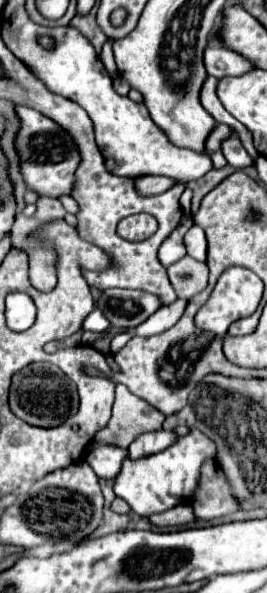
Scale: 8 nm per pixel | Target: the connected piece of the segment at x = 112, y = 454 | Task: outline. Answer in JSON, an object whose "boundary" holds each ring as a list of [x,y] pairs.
{"boundary":[[[102,445],[98,447],[92,455],[86,457],[86,461],[90,463],[90,467],[94,469],[94,473],[100,479],[108,479],[114,481],[122,469],[122,461],[126,459],[128,451],[126,449],[118,449],[118,447],[110,447],[110,445]]]}

